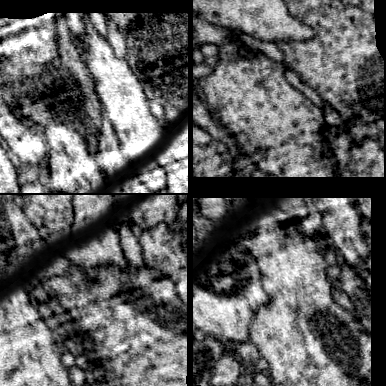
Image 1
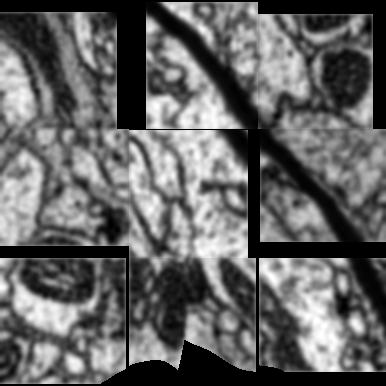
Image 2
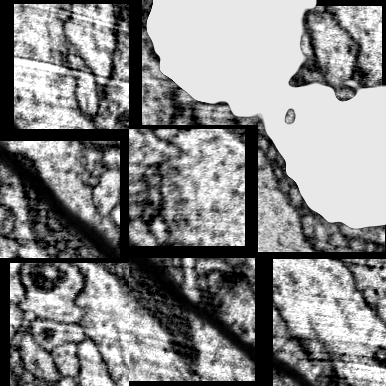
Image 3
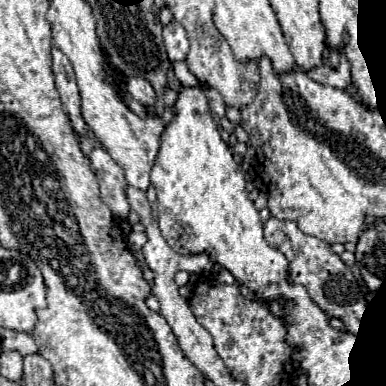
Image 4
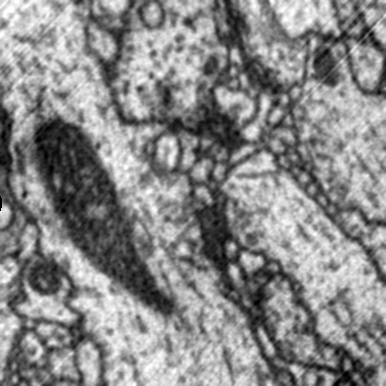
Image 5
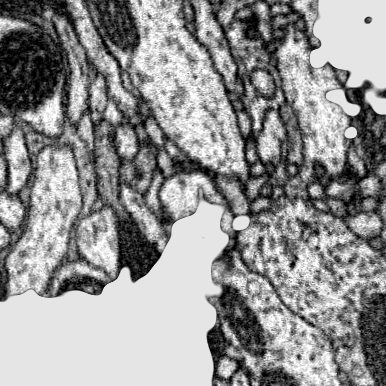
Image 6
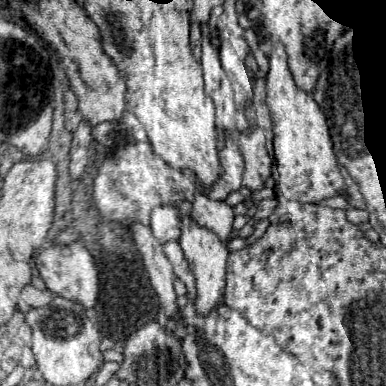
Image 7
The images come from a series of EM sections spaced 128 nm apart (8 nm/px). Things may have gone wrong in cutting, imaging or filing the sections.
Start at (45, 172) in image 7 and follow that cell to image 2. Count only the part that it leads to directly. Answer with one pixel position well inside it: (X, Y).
(12, 221)

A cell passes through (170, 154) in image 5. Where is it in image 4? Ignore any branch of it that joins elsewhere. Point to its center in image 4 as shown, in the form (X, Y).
(108, 171)

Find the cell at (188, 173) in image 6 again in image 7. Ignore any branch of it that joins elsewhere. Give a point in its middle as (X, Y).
(206, 257)

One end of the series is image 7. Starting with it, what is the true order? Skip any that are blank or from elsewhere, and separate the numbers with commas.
7, 6, 2, 1, 4, 3, 5

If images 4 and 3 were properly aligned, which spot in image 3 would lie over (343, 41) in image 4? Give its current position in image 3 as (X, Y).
(373, 47)

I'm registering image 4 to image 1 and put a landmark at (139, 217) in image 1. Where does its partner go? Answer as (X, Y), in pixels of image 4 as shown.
(321, 42)

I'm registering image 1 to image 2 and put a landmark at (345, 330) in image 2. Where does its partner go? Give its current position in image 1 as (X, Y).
(333, 165)

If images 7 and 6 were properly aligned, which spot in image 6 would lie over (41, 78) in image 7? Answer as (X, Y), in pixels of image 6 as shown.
(55, 61)

